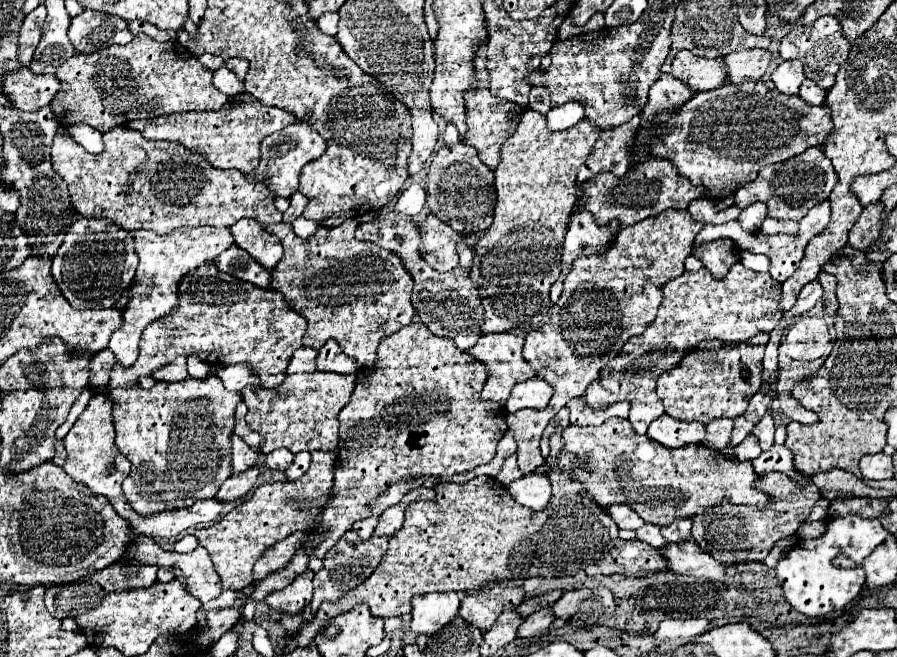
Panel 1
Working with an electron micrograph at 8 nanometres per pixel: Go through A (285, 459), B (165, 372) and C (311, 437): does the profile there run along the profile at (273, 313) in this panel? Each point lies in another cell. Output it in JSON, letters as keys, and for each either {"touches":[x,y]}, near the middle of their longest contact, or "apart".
{"A":"apart","B":{"touches":[168,362]},"C":{"touches":[285,372]}}

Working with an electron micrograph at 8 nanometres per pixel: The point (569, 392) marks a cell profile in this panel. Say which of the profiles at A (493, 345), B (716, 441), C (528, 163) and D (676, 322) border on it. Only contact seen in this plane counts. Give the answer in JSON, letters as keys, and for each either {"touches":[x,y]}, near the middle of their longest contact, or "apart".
{"A":{"touches":[525,358]},"B":"apart","C":{"touches":[549,315]},"D":{"touches":[636,334]}}

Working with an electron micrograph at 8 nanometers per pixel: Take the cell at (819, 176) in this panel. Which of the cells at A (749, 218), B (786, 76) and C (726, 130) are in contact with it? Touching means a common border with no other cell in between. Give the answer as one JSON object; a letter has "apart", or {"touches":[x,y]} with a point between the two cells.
{"A":{"touches":[756,202]},"B":"apart","C":{"touches":[776,162]}}

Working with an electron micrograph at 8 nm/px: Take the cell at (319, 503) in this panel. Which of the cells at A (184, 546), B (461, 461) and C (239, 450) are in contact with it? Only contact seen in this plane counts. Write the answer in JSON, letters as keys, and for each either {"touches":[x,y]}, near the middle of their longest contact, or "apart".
{"A":{"touches":[196,537]},"B":{"touches":[330,496]},"C":"apart"}

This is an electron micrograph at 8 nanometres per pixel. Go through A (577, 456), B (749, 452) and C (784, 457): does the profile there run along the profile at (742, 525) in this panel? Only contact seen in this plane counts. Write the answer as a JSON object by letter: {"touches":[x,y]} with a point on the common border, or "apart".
{"A":{"touches":[741,504]},"B":"apart","C":{"touches":[787,474]}}

